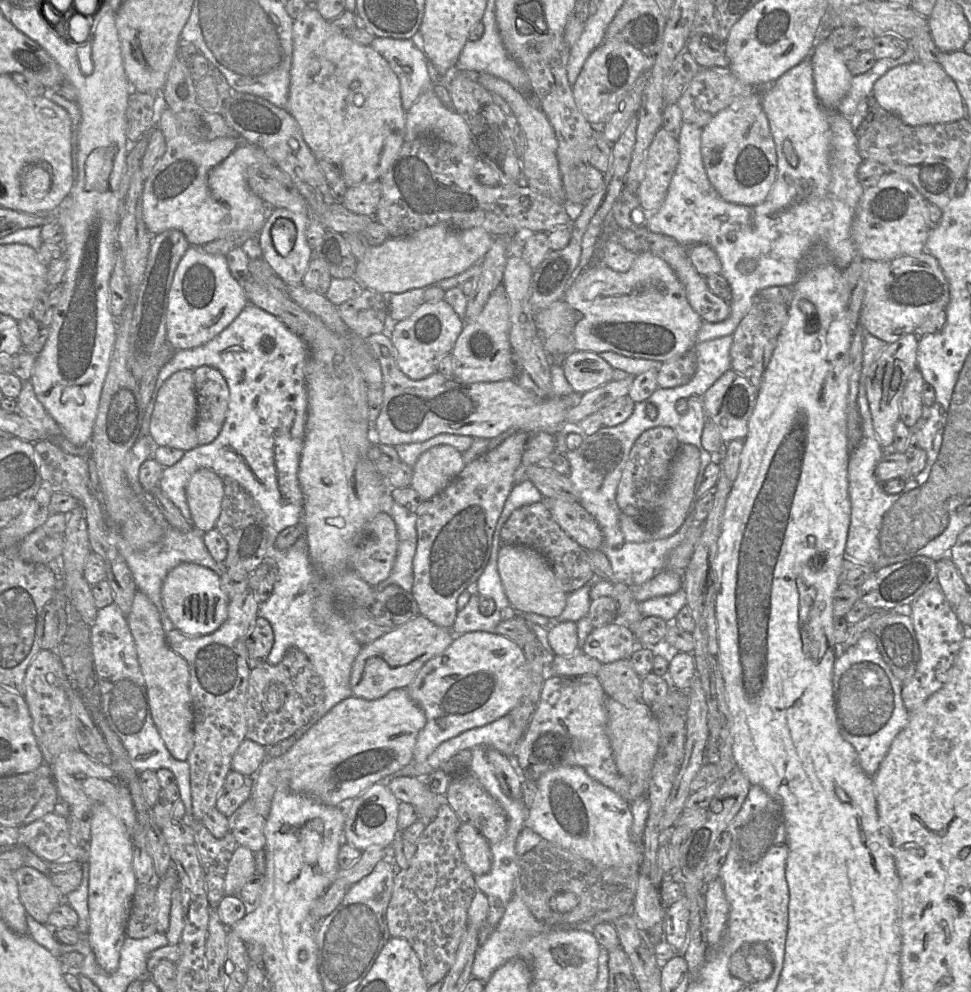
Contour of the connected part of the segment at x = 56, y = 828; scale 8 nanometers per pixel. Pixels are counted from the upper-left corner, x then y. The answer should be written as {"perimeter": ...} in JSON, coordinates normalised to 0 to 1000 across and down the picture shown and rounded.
{"perimeter":[[[55,819],[32,831],[22,832],[19,851],[47,869],[74,865],[85,870],[90,866],[90,856],[83,856],[73,848],[68,824]]]}

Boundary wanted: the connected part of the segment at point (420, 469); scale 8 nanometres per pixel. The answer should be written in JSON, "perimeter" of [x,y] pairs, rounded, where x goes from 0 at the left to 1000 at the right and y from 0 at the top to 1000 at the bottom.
{"perimeter":[[[447,450],[433,459],[424,471],[422,491],[436,503],[453,497],[479,470],[476,458],[467,450]]]}

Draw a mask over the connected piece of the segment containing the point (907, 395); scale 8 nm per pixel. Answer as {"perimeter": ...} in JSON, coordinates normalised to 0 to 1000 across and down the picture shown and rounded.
{"perimeter":[[[943,370],[935,382],[927,405],[926,422],[935,431],[942,428],[949,420],[952,409],[950,406],[950,392],[952,386],[949,375]]]}

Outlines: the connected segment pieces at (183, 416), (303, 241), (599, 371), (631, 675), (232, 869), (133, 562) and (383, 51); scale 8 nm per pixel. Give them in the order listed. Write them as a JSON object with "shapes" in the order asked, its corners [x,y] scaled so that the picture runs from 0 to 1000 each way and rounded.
{"shapes":[[[[199,373],[177,377],[165,390],[156,418],[153,441],[160,450],[174,450],[188,455],[205,449],[202,436],[203,403]]],[[[280,210],[277,217],[299,221],[305,229],[305,242],[301,253],[296,258],[290,258],[285,254],[280,244],[280,228],[275,230],[274,234],[270,234],[269,231],[265,242],[270,259],[297,288],[310,287],[318,264],[323,258],[323,251],[316,242],[316,229],[319,219],[295,210]]],[[[589,355],[578,361],[577,367],[590,396],[594,398],[631,383],[632,371],[613,355]]],[[[646,664],[620,670],[614,680],[625,703],[640,709],[655,709],[660,705],[660,682]]],[[[245,852],[231,882],[231,901],[244,902],[263,877],[262,859],[254,854]]],[[[176,531],[170,532],[169,540],[166,544],[166,554],[162,559],[159,560],[150,560],[149,558],[138,554],[126,541],[126,539],[123,539],[119,535],[114,535],[113,532],[112,539],[116,543],[116,548],[119,550],[120,554],[131,568],[137,580],[141,594],[148,598],[160,610],[170,638],[179,633],[176,625],[173,623],[169,615],[166,602],[167,589],[174,576],[186,568],[199,568],[212,572],[226,581],[228,581],[233,575],[230,567],[222,567],[217,561],[209,546],[209,537],[205,536],[201,532],[198,532],[192,537],[187,537]]],[[[385,37],[381,46],[402,66],[411,80],[414,108],[419,113],[443,90],[440,57],[423,39]]]]}

